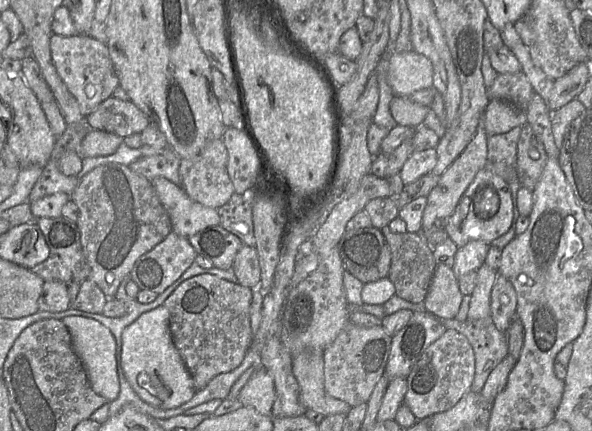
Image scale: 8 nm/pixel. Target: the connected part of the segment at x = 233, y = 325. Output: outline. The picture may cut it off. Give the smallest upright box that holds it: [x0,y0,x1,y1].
[164,274,253,391]

